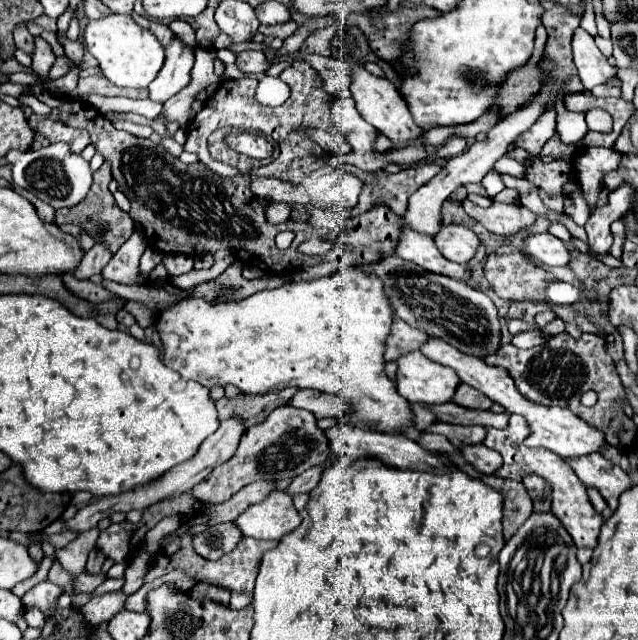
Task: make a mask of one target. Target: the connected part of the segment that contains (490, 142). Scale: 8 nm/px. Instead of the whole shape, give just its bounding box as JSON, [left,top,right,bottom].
[404,101,544,237]

